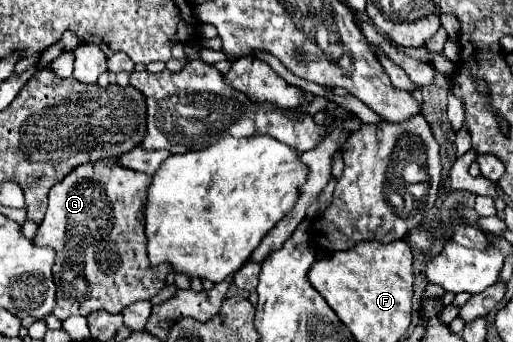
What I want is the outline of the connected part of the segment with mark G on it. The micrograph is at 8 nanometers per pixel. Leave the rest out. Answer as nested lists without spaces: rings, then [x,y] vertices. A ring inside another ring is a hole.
[[[109,157],[103,161],[95,161],[89,165],[79,165],[69,173],[61,183],[51,187],[49,205],[45,211],[45,219],[41,221],[37,235],[33,237],[35,245],[51,247],[55,251],[53,265],[53,281],[57,285],[57,305],[53,315],[59,321],[65,321],[73,315],[89,315],[93,311],[109,311],[121,313],[121,309],[129,307],[135,301],[151,299],[167,285],[169,265],[159,265],[157,269],[149,269],[147,249],[145,249],[145,189],[149,187],[149,175],[133,173],[131,169],[121,169],[113,165],[117,157]]]

